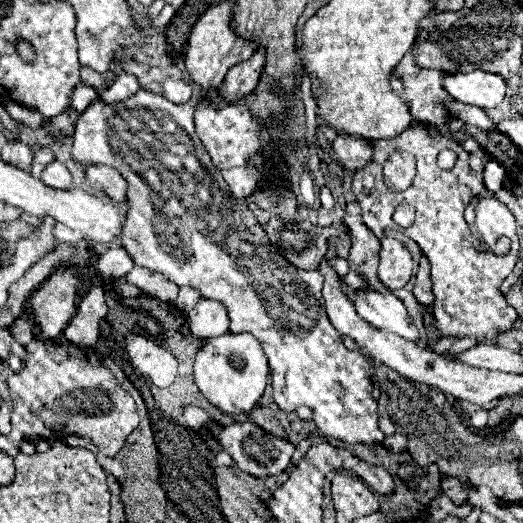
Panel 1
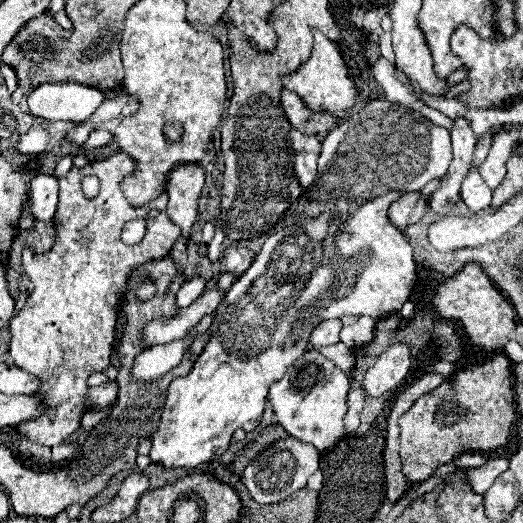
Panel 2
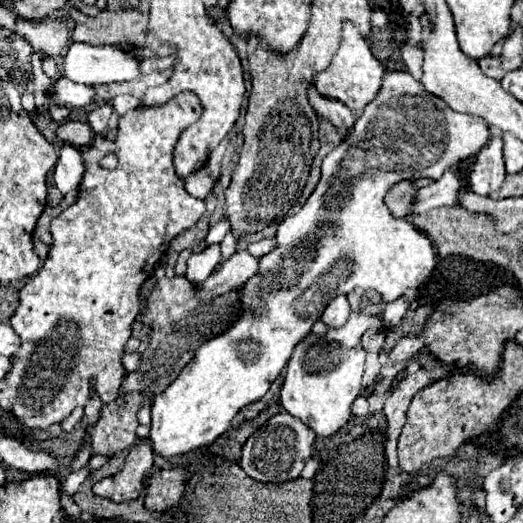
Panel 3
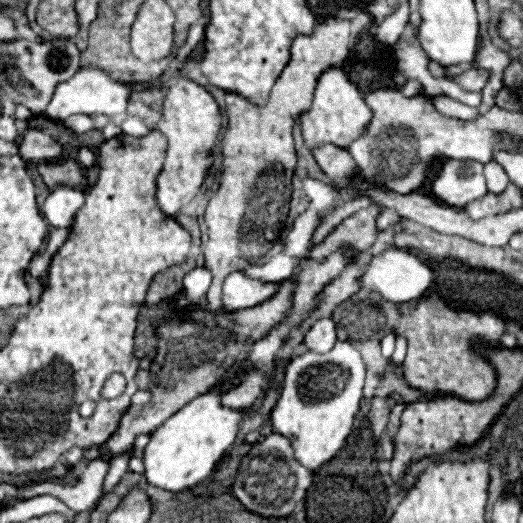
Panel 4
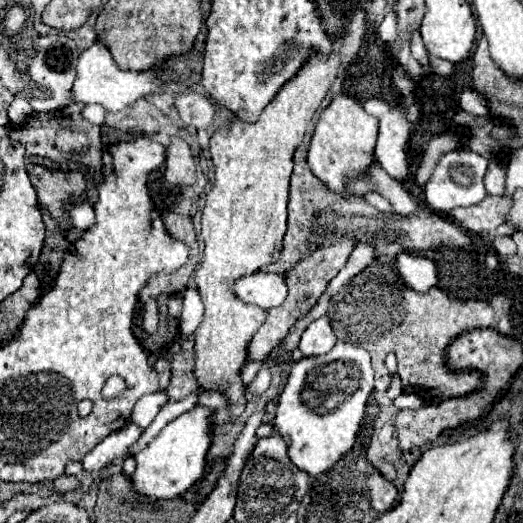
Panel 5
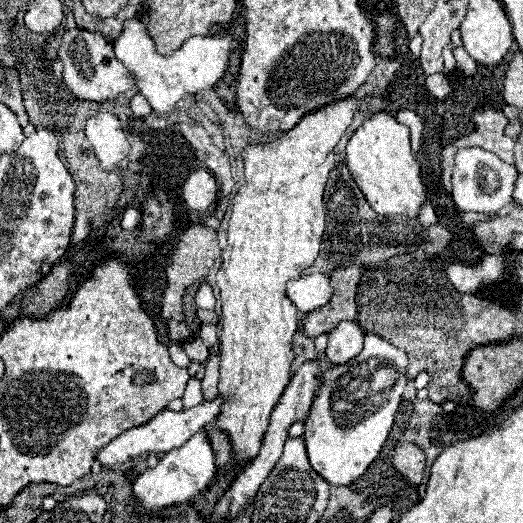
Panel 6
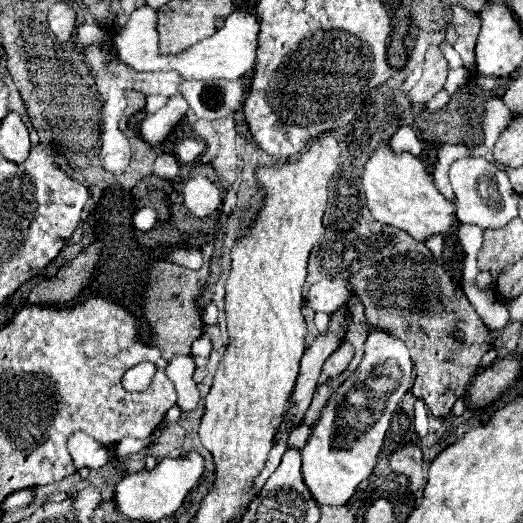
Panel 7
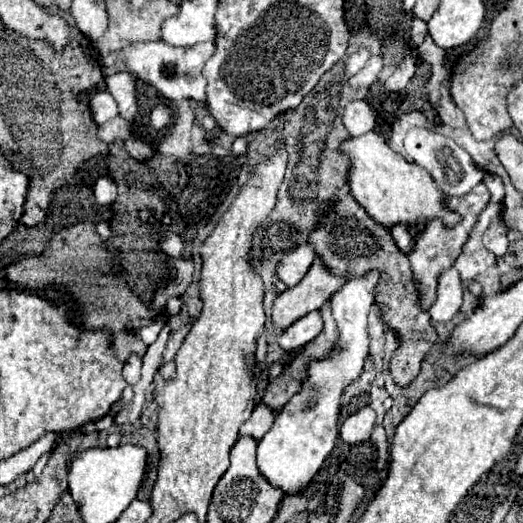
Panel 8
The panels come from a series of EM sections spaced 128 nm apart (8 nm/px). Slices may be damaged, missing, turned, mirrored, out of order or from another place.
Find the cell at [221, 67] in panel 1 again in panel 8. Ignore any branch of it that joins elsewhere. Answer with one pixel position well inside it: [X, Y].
[394, 192]

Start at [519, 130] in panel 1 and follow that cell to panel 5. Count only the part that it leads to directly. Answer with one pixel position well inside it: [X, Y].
[95, 114]

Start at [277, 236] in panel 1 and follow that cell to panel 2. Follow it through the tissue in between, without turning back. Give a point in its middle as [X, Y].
[236, 260]

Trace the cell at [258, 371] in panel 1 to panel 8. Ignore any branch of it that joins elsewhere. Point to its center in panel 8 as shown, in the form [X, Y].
[305, 431]

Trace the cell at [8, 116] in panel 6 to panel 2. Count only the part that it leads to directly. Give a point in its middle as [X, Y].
[31, 0]

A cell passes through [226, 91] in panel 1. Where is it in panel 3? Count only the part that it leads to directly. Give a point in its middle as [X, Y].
[335, 111]

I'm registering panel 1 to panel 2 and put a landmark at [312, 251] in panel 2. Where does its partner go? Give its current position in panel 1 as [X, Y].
[220, 236]

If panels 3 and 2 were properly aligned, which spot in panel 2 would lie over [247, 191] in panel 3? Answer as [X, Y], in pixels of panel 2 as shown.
[232, 217]

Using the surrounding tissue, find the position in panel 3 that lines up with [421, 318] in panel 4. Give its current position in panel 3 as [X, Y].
[431, 301]

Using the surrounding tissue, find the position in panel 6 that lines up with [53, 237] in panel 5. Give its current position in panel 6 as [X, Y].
[84, 229]

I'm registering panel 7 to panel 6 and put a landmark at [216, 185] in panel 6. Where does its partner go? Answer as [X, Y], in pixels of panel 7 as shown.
[223, 188]

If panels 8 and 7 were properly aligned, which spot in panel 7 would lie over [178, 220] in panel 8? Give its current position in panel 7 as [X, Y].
[217, 245]

